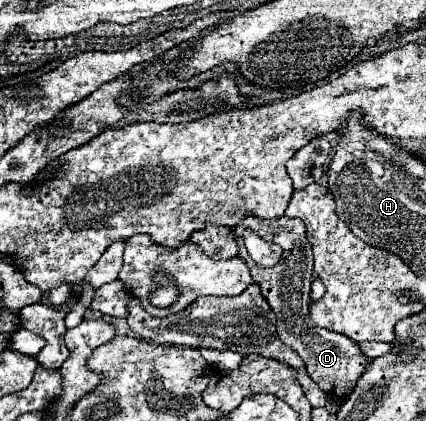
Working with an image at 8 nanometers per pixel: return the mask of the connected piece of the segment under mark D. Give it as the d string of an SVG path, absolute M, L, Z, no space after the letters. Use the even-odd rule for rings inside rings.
M285 216L275 222L243 218L243 226L235 228L235 236L241 246L239 258L243 258L245 264L249 266L253 280L261 286L261 294L267 298L269 306L277 316L277 334L281 342L287 344L293 352L297 352L297 356L305 362L307 374L325 394L329 394L333 400L343 400L355 388L355 382L359 380L359 376L363 374L363 370L369 366L371 360L361 354L359 346L351 338L313 326L313 320L309 316L313 252L311 252L311 244L307 240L303 222L299 222L297 218L285 218ZM247 228L257 232L259 236L271 236L271 240L275 240L283 248L283 256L273 268L261 270L261 266L255 264L253 258L247 254L247 248L243 246L243 232Z

